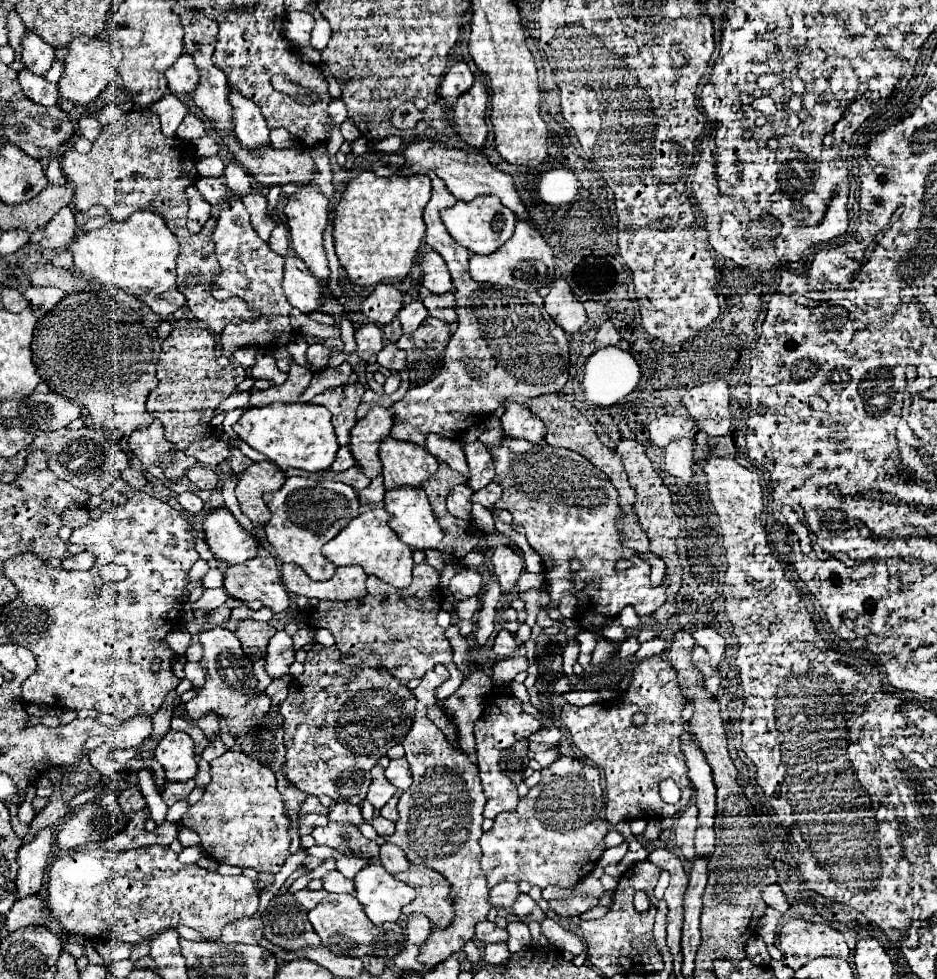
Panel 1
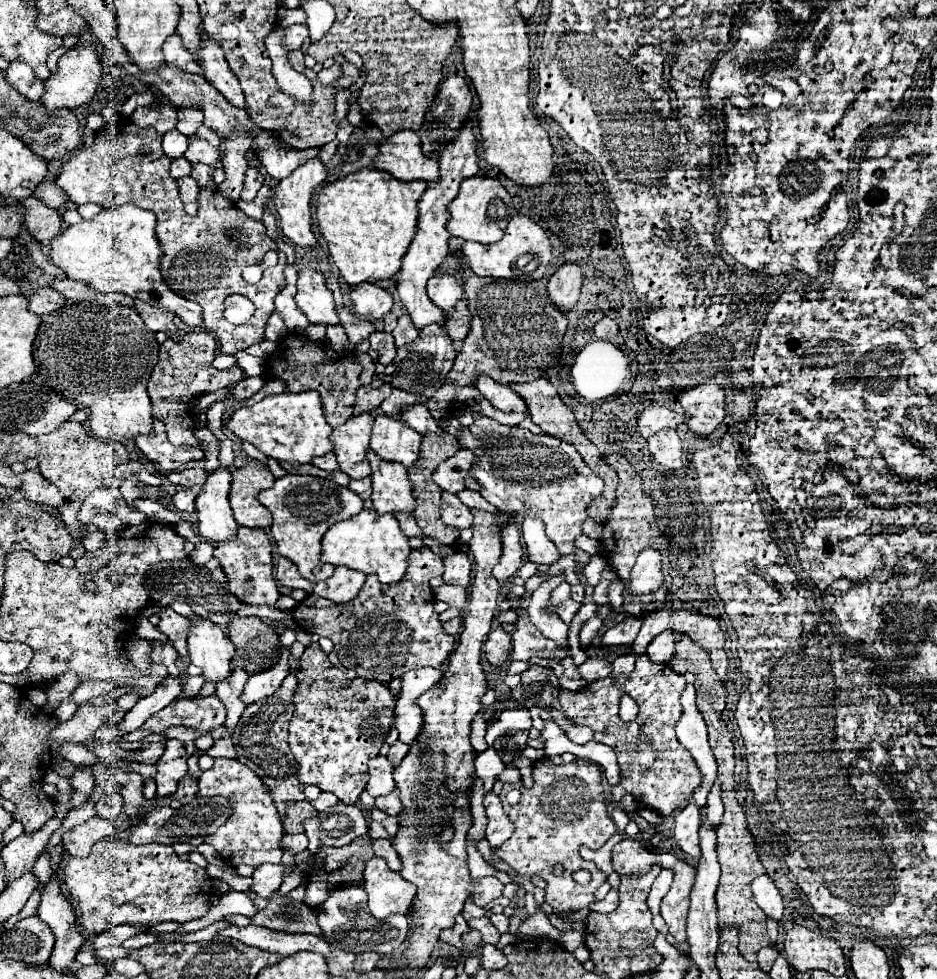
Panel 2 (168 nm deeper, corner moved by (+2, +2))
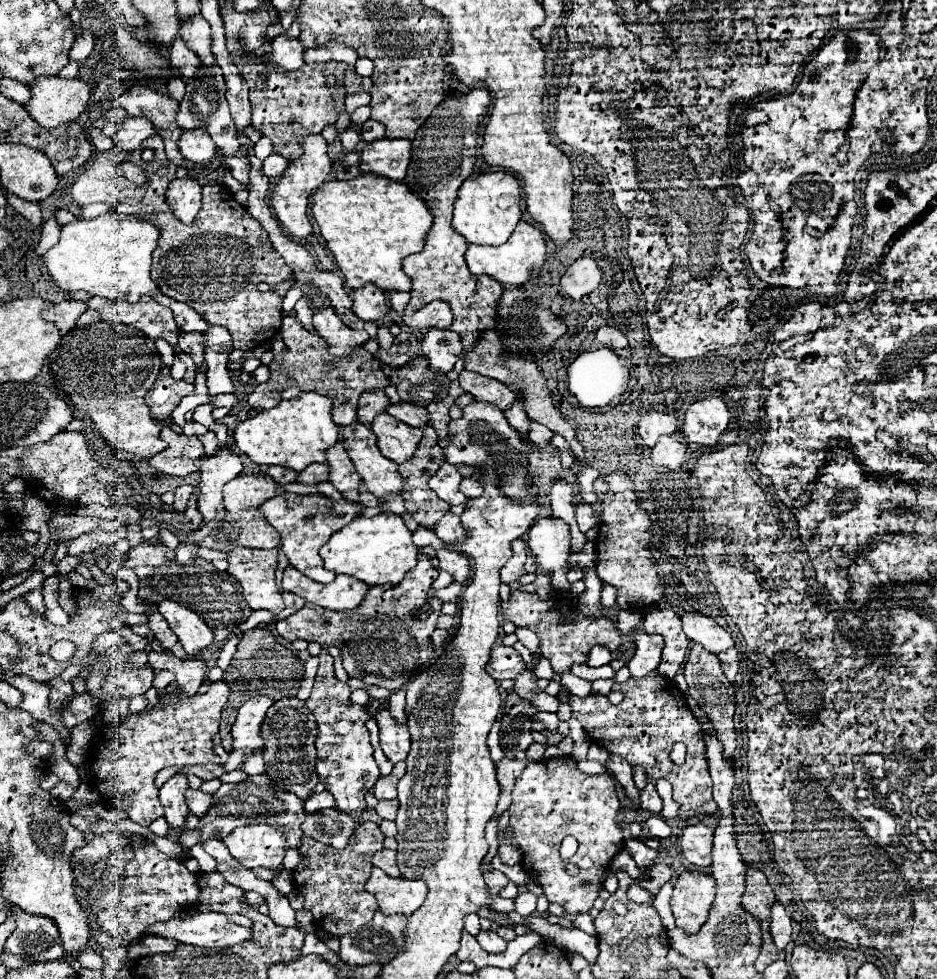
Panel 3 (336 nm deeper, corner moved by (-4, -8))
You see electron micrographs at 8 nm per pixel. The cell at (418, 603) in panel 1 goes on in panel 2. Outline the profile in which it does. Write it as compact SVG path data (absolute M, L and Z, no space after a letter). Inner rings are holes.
M422 546L420 550L412 550L402 582L384 586L388 594L380 594L380 598L376 598L376 606L372 606L372 598L368 598L368 594L358 594L346 604L334 604L316 594L308 594L296 606L294 622L306 632L330 638L340 664L356 670L364 680L388 684L390 680L404 676L408 670L424 666L442 668L454 648L454 638L444 632L442 622L434 612L430 580L442 572L442 558L428 546Z

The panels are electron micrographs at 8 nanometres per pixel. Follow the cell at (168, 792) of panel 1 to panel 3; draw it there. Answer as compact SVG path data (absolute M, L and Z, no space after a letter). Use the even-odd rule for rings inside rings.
M192 788L186 790L186 804L188 804L190 812L196 814L198 818L202 818L208 812L208 808L212 806L212 802L214 802L212 796L204 794L202 790L192 790Z

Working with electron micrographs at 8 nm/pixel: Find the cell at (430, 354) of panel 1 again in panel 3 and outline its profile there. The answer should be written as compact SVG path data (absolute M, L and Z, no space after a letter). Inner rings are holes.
M414 358L406 366L394 370L390 380L396 384L404 402L426 406L430 402L444 400L448 396L450 380L446 374L434 374L428 368L426 358Z

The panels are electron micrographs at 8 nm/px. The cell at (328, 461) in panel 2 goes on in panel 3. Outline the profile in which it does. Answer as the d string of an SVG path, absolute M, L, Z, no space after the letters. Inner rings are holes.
M310 464L302 472L298 472L296 482L300 482L300 484L318 484L318 482L324 482L326 476L328 476L326 464Z

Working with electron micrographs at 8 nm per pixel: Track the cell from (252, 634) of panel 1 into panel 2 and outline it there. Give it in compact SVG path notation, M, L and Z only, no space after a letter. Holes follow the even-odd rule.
M256 616L234 618L228 628L228 638L236 646L236 656L232 658L236 668L244 668L246 672L256 674L274 664L278 632L264 620Z

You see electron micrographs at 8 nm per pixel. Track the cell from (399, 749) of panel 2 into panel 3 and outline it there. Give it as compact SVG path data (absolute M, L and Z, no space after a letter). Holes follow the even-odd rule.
M380 706L374 712L374 720L380 730L380 746L390 762L406 760L410 752L410 732L408 728L402 728L402 724L394 724L394 718L390 716L388 706Z

